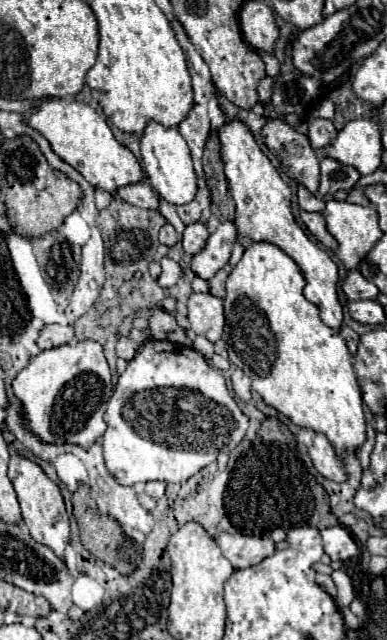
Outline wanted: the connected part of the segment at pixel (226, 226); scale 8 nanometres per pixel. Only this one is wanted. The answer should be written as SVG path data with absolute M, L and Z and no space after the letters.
M224 221L210 235L206 247L198 255L192 257L192 271L202 279L214 277L216 271L228 263L236 237L238 237L238 231L236 231L234 221Z

